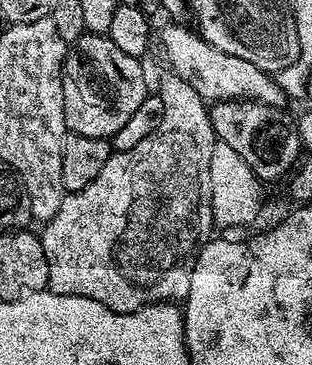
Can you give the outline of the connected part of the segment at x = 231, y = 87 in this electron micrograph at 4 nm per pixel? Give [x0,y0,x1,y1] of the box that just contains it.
[161,22,287,107]

